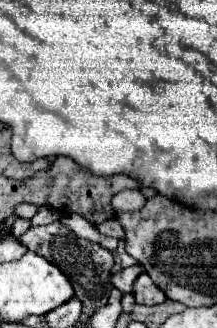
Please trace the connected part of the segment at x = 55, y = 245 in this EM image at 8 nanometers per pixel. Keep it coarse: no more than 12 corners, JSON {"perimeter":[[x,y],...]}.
{"perimeter":[[55,221],[19,239],[69,279],[83,305],[107,303],[113,255]]}

